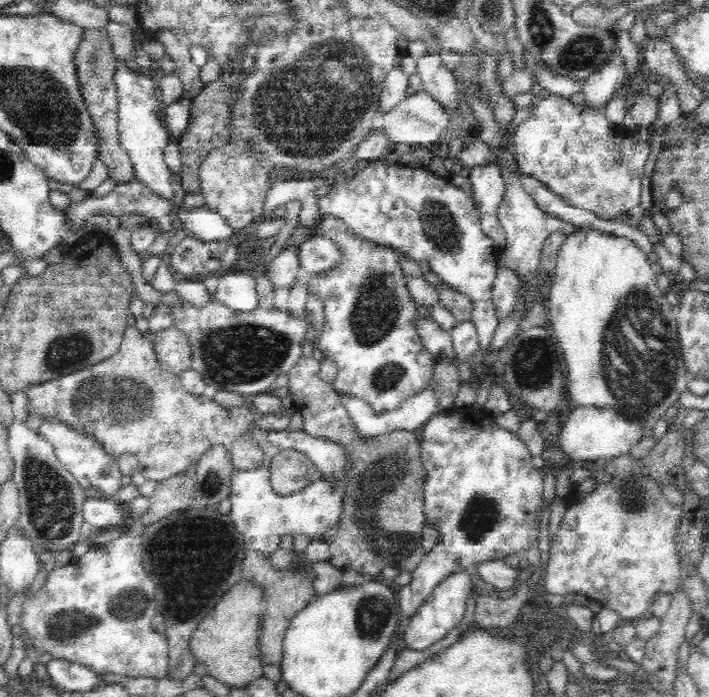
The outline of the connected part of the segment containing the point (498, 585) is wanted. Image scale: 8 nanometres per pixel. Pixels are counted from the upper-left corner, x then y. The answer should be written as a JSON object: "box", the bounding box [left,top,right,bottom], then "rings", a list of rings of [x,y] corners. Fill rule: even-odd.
{"box":[474,560,520,592],"rings":[[[488,560],[474,566],[474,572],[480,574],[480,578],[492,586],[498,592],[510,592],[516,590],[516,578],[520,576],[520,570],[506,564],[504,560]]]}

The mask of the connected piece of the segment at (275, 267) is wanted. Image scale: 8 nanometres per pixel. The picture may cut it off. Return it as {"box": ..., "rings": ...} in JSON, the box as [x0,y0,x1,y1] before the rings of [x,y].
{"box":[268,246,302,288],"rings":[[[298,246],[284,248],[268,266],[268,278],[274,288],[292,288],[294,282],[302,276],[302,266],[298,258]]]}

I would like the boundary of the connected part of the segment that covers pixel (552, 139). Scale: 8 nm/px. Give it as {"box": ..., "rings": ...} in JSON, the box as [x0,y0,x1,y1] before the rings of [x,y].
{"box":[506,84,682,220],"rings":[[[668,84],[664,94],[658,98],[658,114],[654,120],[658,130],[648,126],[648,130],[644,130],[648,140],[638,138],[632,148],[624,146],[624,152],[620,152],[622,138],[614,134],[614,128],[610,128],[608,112],[598,112],[588,104],[572,104],[570,98],[550,94],[536,104],[524,122],[518,124],[514,138],[510,138],[506,146],[508,152],[514,154],[522,176],[540,180],[574,208],[594,212],[602,220],[622,220],[628,218],[630,208],[640,206],[640,186],[652,150],[652,138],[658,132],[668,130],[670,124],[682,116],[678,90],[674,84]]]}

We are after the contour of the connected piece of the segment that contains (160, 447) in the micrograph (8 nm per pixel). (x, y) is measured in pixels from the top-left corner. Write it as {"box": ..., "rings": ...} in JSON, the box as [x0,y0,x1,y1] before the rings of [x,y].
{"box":[24,326,264,484],"rings":[[[136,326],[126,328],[122,346],[112,358],[60,380],[30,386],[24,394],[32,414],[42,416],[42,420],[62,420],[80,434],[98,440],[110,458],[132,454],[140,466],[138,472],[158,484],[198,464],[212,446],[230,450],[232,466],[242,472],[250,472],[264,462],[262,448],[250,438],[256,412],[244,404],[226,410],[210,398],[188,394],[180,376],[164,372],[158,364],[152,336],[140,334]]]}

